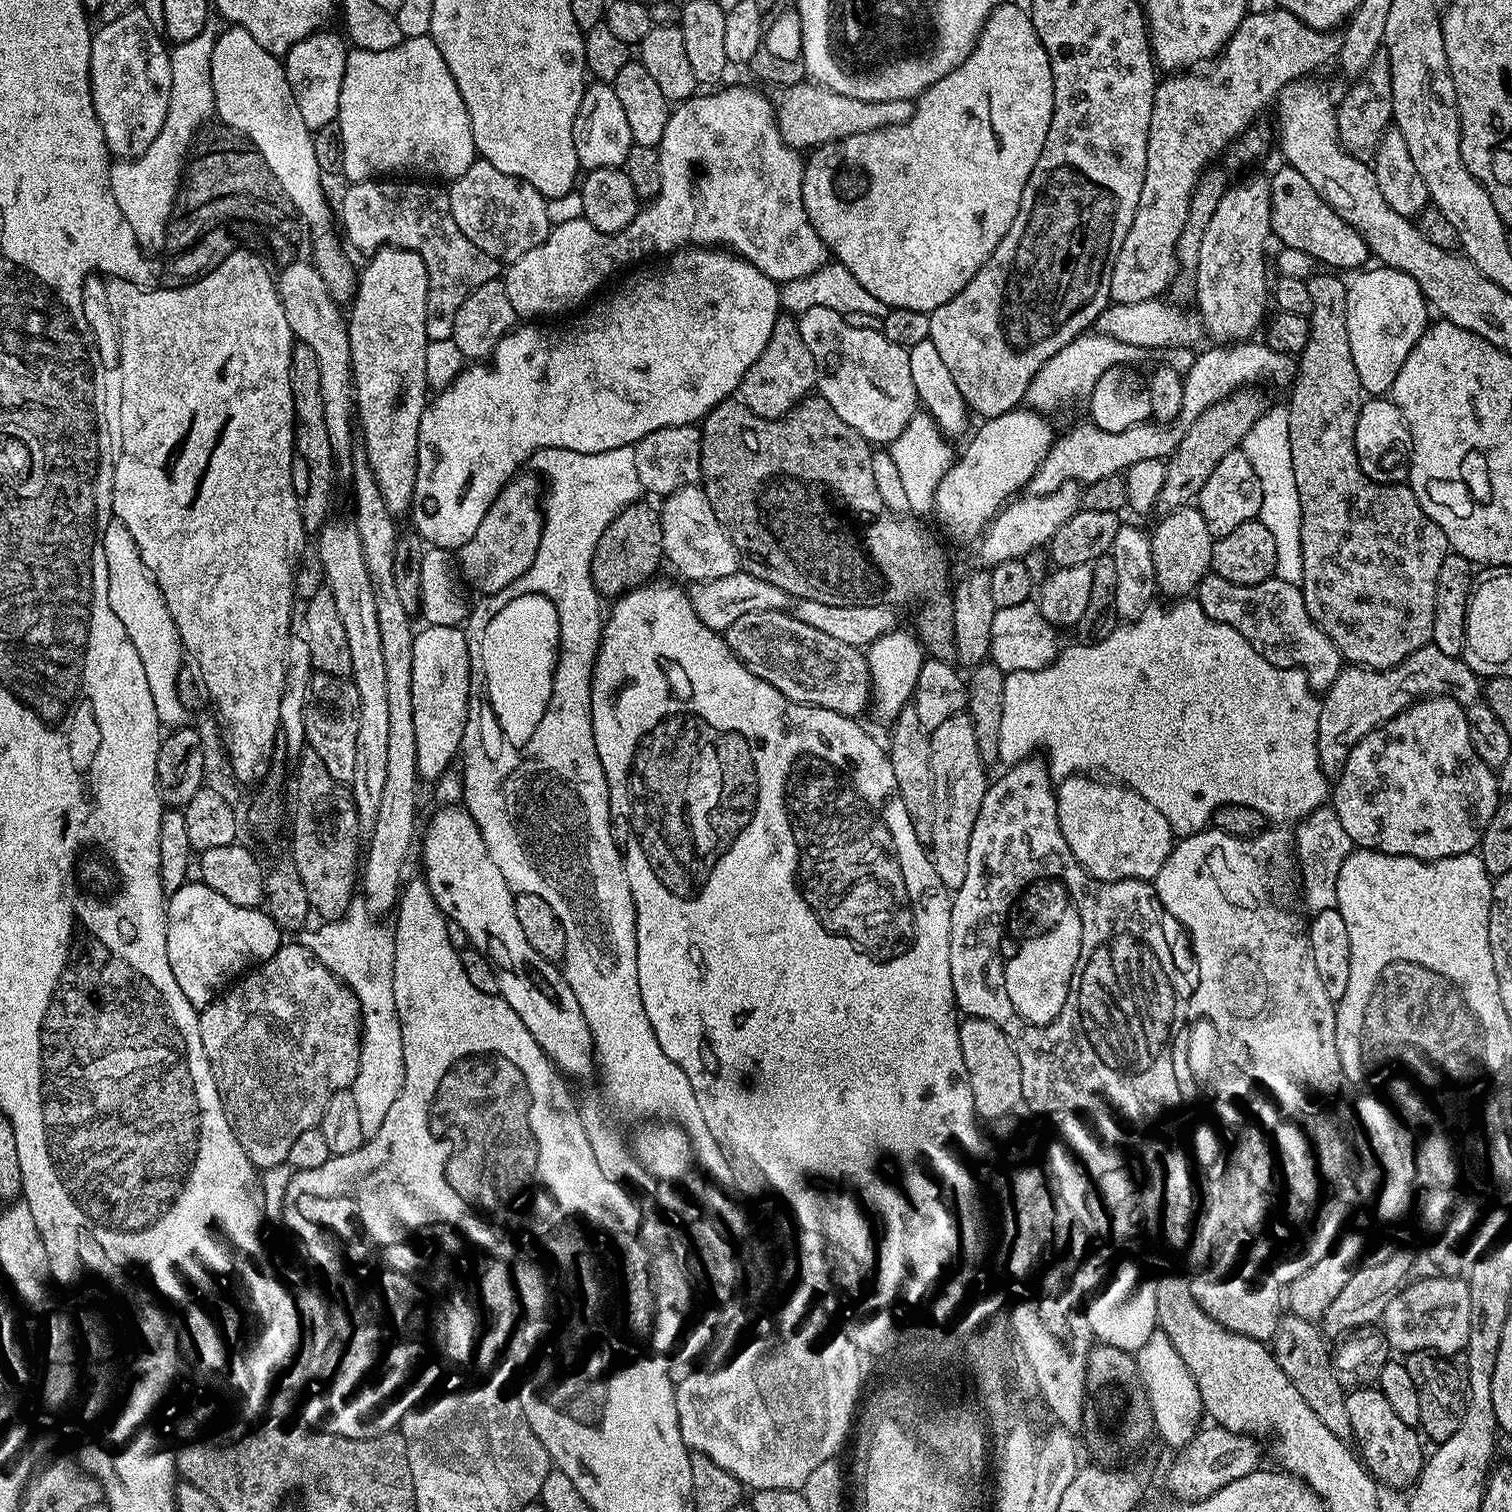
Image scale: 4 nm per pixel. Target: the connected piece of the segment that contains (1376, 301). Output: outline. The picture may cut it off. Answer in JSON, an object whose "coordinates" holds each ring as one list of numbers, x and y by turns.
{"coordinates":[[1383,266,1365,267,1357,271,1353,280,1347,281,1348,297,1346,298,1346,334,1350,338,1350,355,1354,358,1354,370,1358,370,1361,389,1369,397,1380,398,1391,393,1394,378,1398,378,1398,370,1402,370,1402,362,1414,350,1418,338,1428,329,1430,323,1430,305,1424,299,1422,290,1410,274,1402,274,1402,270]]}

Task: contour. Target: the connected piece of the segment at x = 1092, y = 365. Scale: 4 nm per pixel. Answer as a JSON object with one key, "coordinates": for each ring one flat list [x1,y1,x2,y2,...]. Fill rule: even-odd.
{"coordinates":[[1090,330,1083,336,1074,338,1074,342,1062,346,1062,350,1054,354,1054,358,1050,358,1041,366,1028,387,1027,407,1041,414,1051,414,1055,408,1060,408,1063,404,1078,399,1079,396,1087,397,1094,390,1094,382,1098,382,1098,378,1102,378,1106,370,1131,365,1132,359,1140,356,1141,352,1138,346,1127,345,1126,342]]}

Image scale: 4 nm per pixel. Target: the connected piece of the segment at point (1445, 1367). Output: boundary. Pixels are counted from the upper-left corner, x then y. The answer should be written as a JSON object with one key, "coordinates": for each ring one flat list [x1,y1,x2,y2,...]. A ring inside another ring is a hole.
{"coordinates":[[1431,1350,1407,1353,1406,1363,1418,1390,1418,1403,1422,1410,1419,1427,1427,1439,1429,1436,1432,1442,1443,1442,1458,1430,1458,1426,1462,1426,1462,1414,1468,1405,1468,1373,1459,1359]]}

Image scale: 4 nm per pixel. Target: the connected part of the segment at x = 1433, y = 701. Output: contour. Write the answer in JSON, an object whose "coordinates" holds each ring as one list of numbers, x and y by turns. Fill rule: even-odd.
{"coordinates":[[1430,696,1417,700,1404,712,1400,712,1393,720,1386,721,1380,727,1375,728,1370,734,1366,734,1353,748,1346,758,1344,769,1335,777,1334,787,1330,792,1330,807,1336,812,1339,822,1352,839,1356,848,1369,848,1382,854,1394,854,1395,856,1413,856,1419,860,1441,860,1451,856,1461,856,1473,851,1479,845,1482,834,1494,818,1494,810,1500,804,1502,793,1498,783,1497,773,1474,750,1474,742,1470,742,1470,726,1465,705,1451,700,1448,696]]}

